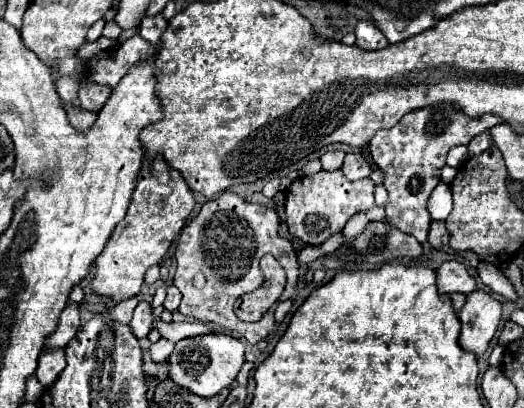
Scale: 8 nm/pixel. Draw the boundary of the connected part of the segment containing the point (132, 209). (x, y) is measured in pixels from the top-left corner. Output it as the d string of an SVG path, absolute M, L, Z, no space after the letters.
M159 154L155 158L145 156L137 176L137 186L133 190L127 216L115 226L109 244L93 262L97 272L91 280L91 290L97 296L105 296L117 302L137 296L143 286L143 276L147 268L159 264L159 260L165 256L171 242L175 240L185 220L189 218L193 206L195 206L193 192L185 184L181 172L167 166L165 158L161 158Z

